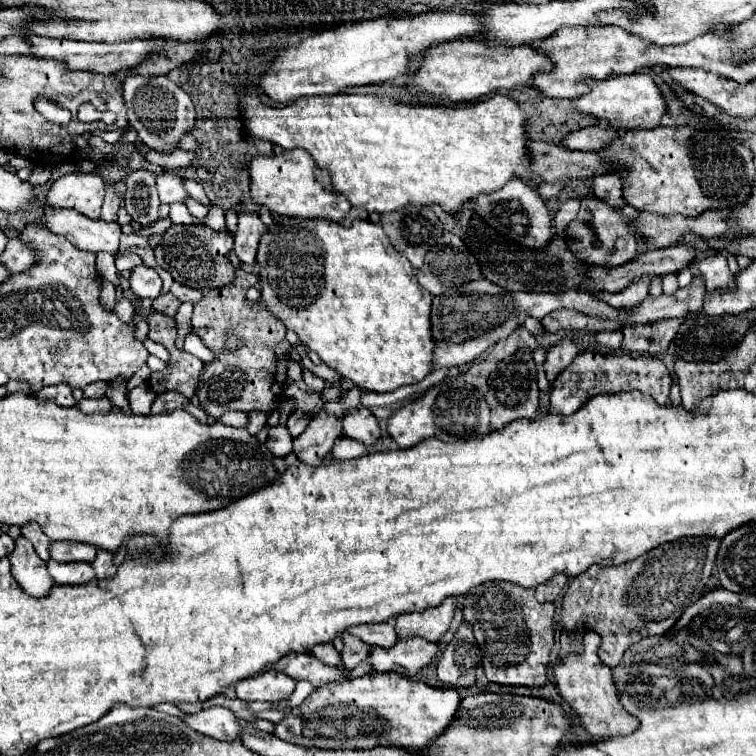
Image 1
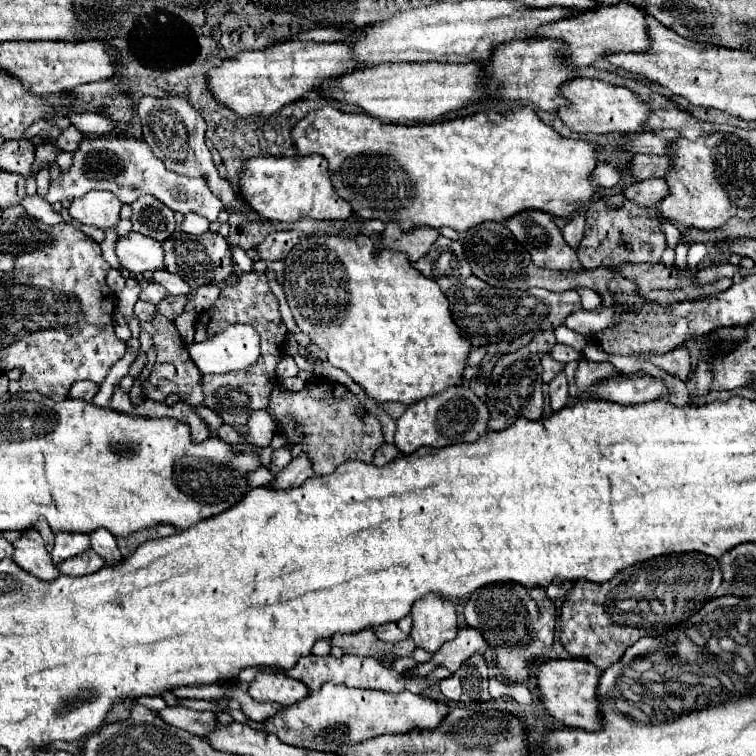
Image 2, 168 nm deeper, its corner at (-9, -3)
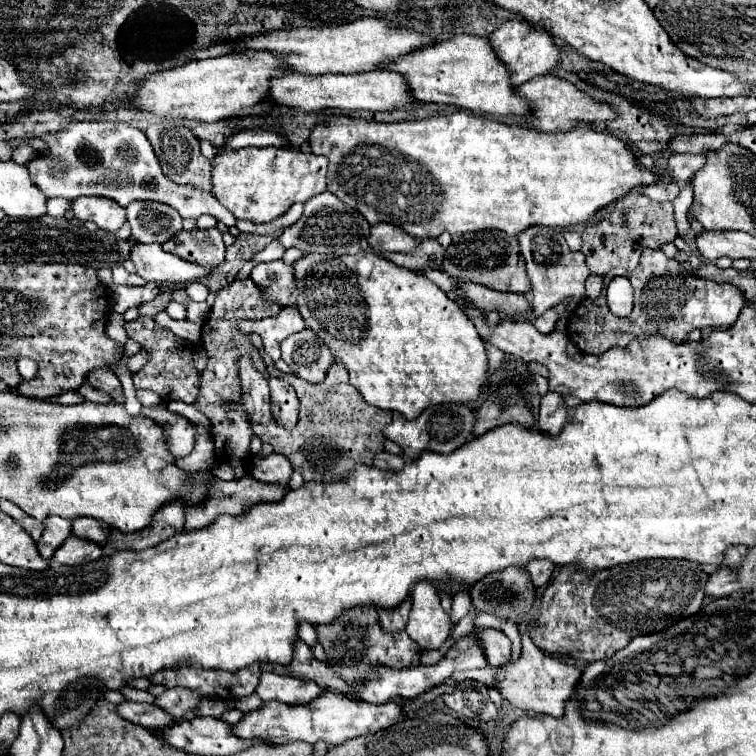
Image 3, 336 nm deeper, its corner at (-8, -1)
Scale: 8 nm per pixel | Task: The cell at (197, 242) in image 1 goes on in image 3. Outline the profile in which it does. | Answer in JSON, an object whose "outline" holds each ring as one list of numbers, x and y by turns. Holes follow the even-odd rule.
{"outline":[[193,228,189,232,181,230,173,238,169,238,169,242,163,244,163,250,205,268,217,268,225,258,225,244,217,228]]}

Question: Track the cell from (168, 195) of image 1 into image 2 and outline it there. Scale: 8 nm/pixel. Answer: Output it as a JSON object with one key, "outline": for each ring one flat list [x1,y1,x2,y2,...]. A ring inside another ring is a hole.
{"outline":[[84,136,78,150,72,154,70,170,62,172,56,180,50,182,46,192,46,200,50,204,74,200,84,196,90,190,108,190,118,196,122,204,132,204,138,196,154,196,162,200,170,210,188,214,196,212,210,222,218,220,218,214,224,210,224,204,218,196,214,196,202,178,188,178,174,174,164,168,164,164,152,154,150,146,144,140,122,138,122,136]]}

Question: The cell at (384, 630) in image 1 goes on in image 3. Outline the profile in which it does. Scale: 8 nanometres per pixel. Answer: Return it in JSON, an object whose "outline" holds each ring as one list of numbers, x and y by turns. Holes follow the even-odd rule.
{"outline":[[405,600,401,606,397,606,397,610,393,610,393,614,379,614,379,626,381,626,381,630,383,632,405,630,409,612,411,612,411,600]]}

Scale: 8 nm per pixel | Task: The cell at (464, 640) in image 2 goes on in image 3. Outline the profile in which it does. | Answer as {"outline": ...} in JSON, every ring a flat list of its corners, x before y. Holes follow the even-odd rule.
{"outline":[[473,628,471,642,479,644,483,648,483,654,485,654,489,666,499,668,511,656,511,642,501,630,495,630,495,628]]}

